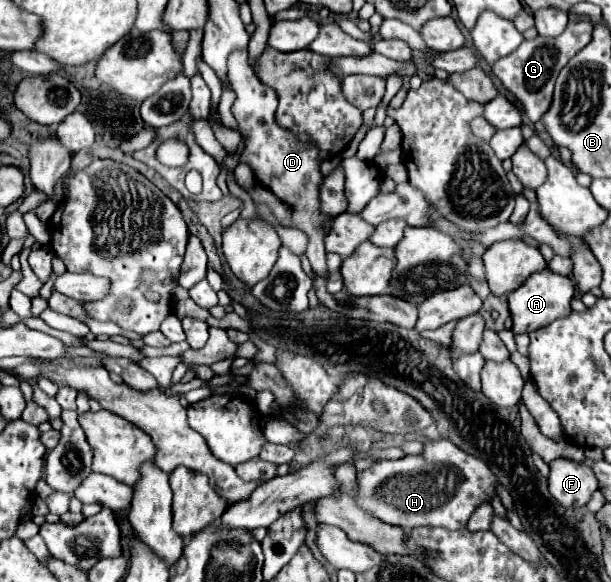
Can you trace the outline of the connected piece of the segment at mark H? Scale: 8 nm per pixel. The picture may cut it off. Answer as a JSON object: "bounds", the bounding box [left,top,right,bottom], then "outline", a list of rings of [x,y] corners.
{"bounds":[356,441,496,529],"outline":[[[450,441],[426,443],[422,455],[382,461],[356,473],[356,505],[380,521],[404,529],[414,527],[464,527],[476,505],[494,493],[496,477],[480,459],[466,455]]]}

